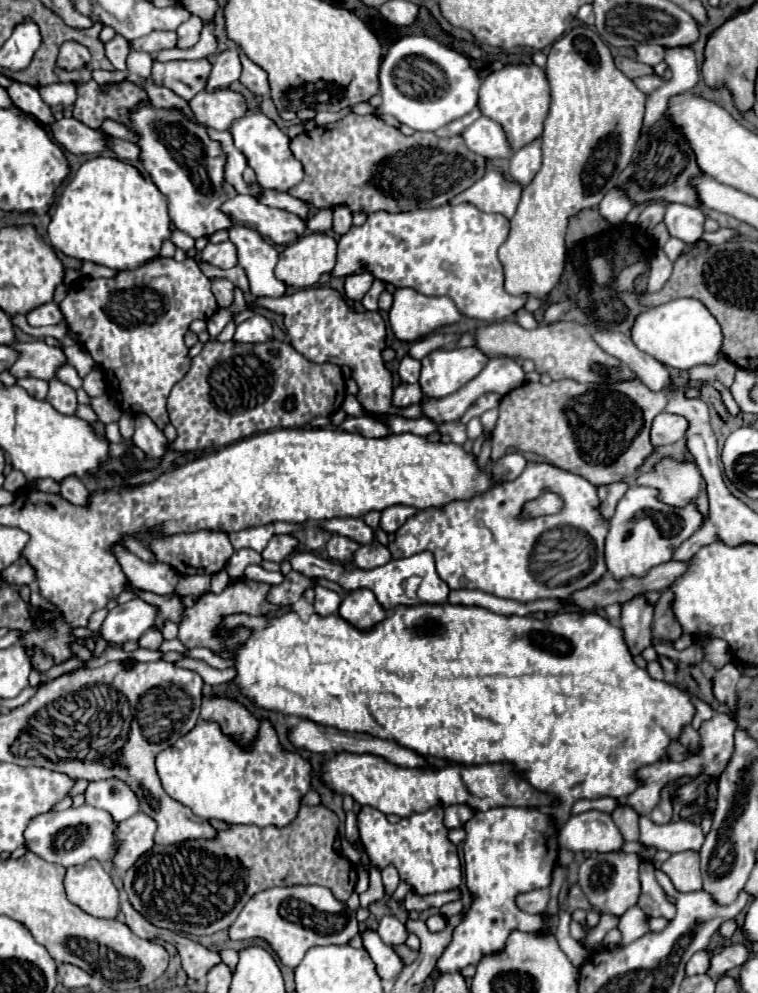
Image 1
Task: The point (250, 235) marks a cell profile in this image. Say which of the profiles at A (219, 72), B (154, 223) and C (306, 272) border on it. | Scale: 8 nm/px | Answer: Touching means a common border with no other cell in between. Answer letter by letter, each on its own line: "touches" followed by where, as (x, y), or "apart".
A: apart
B: apart
C: touches (274, 271)

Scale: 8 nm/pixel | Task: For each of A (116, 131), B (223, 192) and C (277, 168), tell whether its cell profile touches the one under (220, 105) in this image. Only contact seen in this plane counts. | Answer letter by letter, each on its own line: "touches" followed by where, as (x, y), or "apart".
A: apart
B: touches (200, 123)
C: touches (236, 119)

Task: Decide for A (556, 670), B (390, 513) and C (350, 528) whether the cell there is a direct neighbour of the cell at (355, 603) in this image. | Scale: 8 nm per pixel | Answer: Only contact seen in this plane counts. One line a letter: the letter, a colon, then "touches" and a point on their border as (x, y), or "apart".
A: touches (358, 627)
B: apart
C: apart

